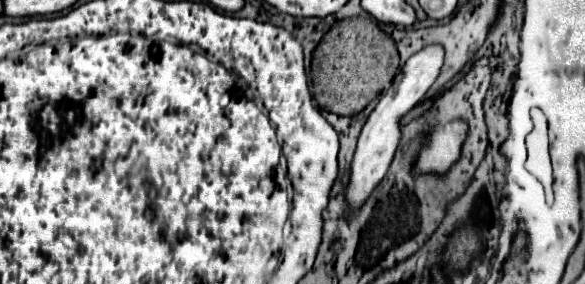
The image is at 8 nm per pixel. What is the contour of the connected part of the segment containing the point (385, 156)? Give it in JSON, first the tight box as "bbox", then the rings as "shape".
{"bbox":[346,45,444,207],"shape":[[[426,45],[422,51],[412,55],[406,61],[406,65],[400,69],[400,73],[394,77],[392,87],[380,99],[376,109],[370,113],[370,117],[362,129],[362,135],[358,139],[358,147],[356,147],[352,171],[350,171],[350,183],[348,183],[348,191],[346,191],[346,197],[352,207],[362,205],[366,201],[366,195],[370,195],[374,185],[378,185],[382,181],[382,177],[386,175],[390,161],[398,149],[400,137],[402,137],[400,121],[432,87],[432,83],[436,81],[436,77],[440,73],[442,61],[444,61],[444,49],[440,45]]]}

